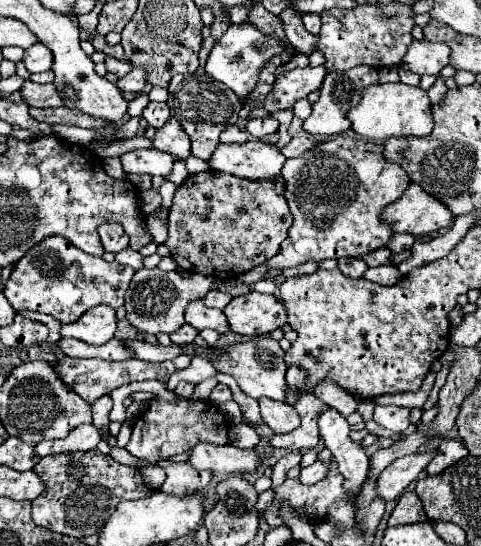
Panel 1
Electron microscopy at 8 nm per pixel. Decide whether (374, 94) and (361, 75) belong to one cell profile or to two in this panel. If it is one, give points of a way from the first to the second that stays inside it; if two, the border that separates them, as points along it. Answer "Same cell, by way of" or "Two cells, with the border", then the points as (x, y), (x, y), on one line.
Two cells, with the border (351, 129), (352, 123), (347, 115), (351, 112), (351, 109), (359, 105), (365, 89), (369, 85), (379, 82)

